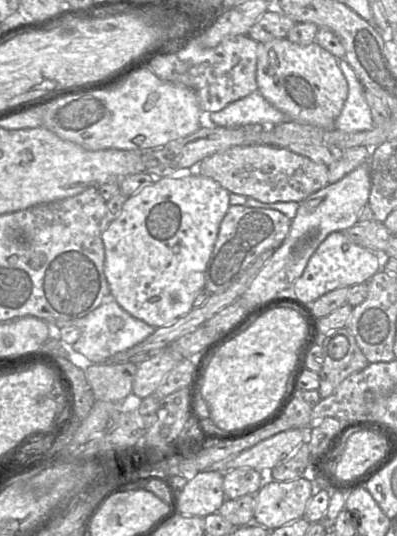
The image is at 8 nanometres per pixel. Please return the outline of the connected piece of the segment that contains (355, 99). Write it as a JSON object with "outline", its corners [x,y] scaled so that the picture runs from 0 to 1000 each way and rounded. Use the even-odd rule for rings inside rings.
{"outline":[[[869,110],[854,112],[854,127],[877,155],[877,179],[856,215],[844,224],[841,241],[866,246],[937,243],[945,231],[935,203],[919,185],[914,159]]]}

